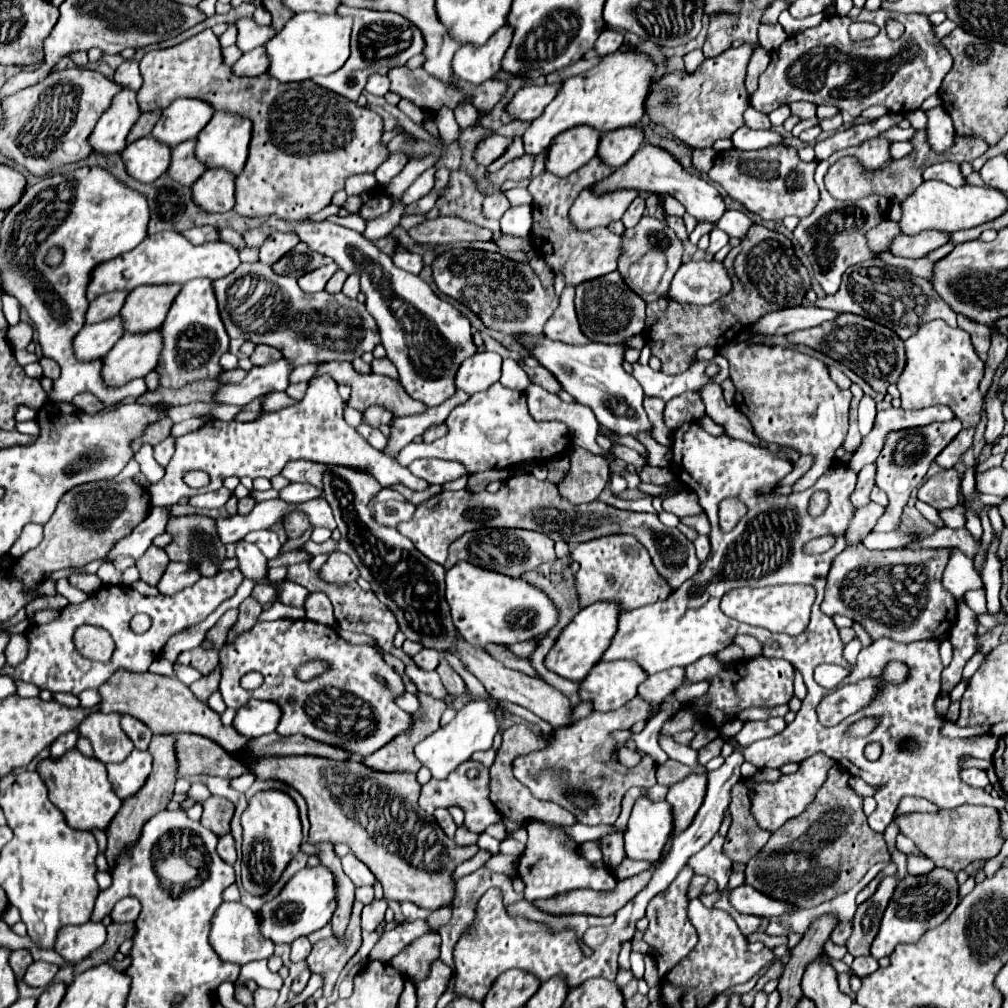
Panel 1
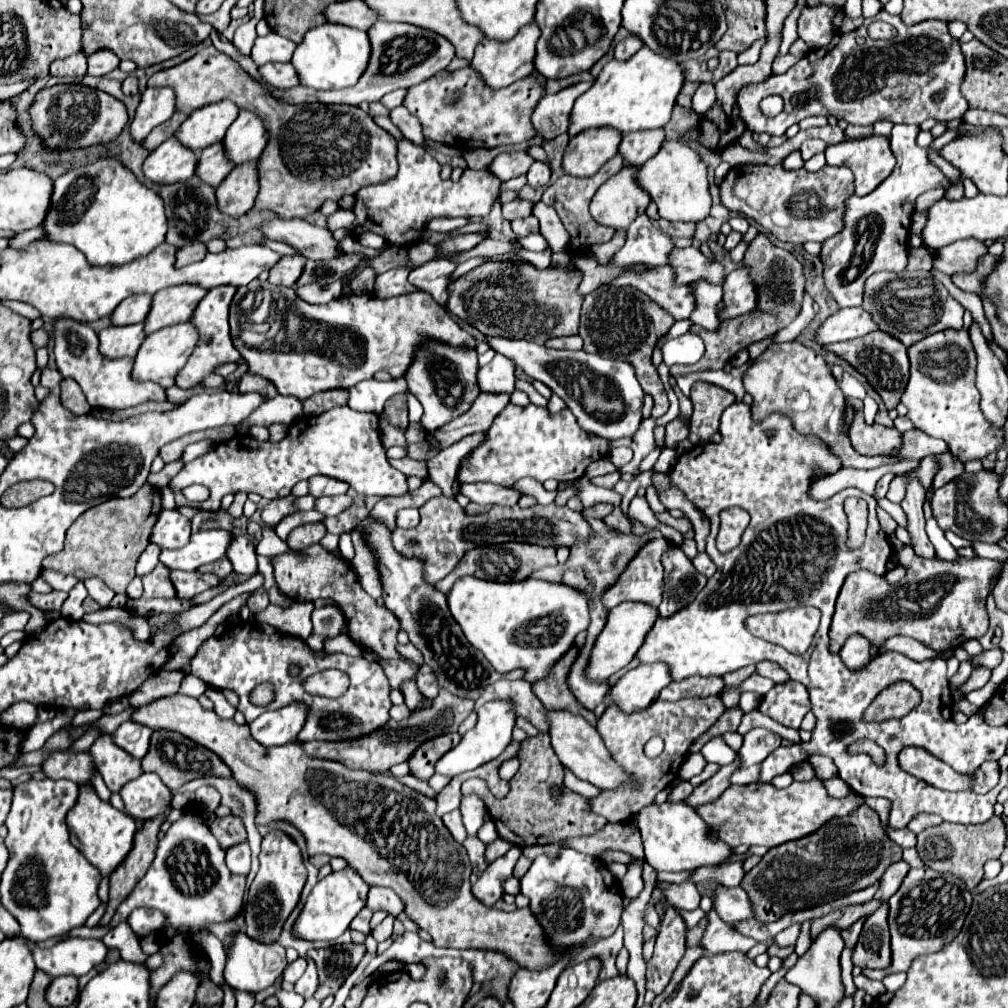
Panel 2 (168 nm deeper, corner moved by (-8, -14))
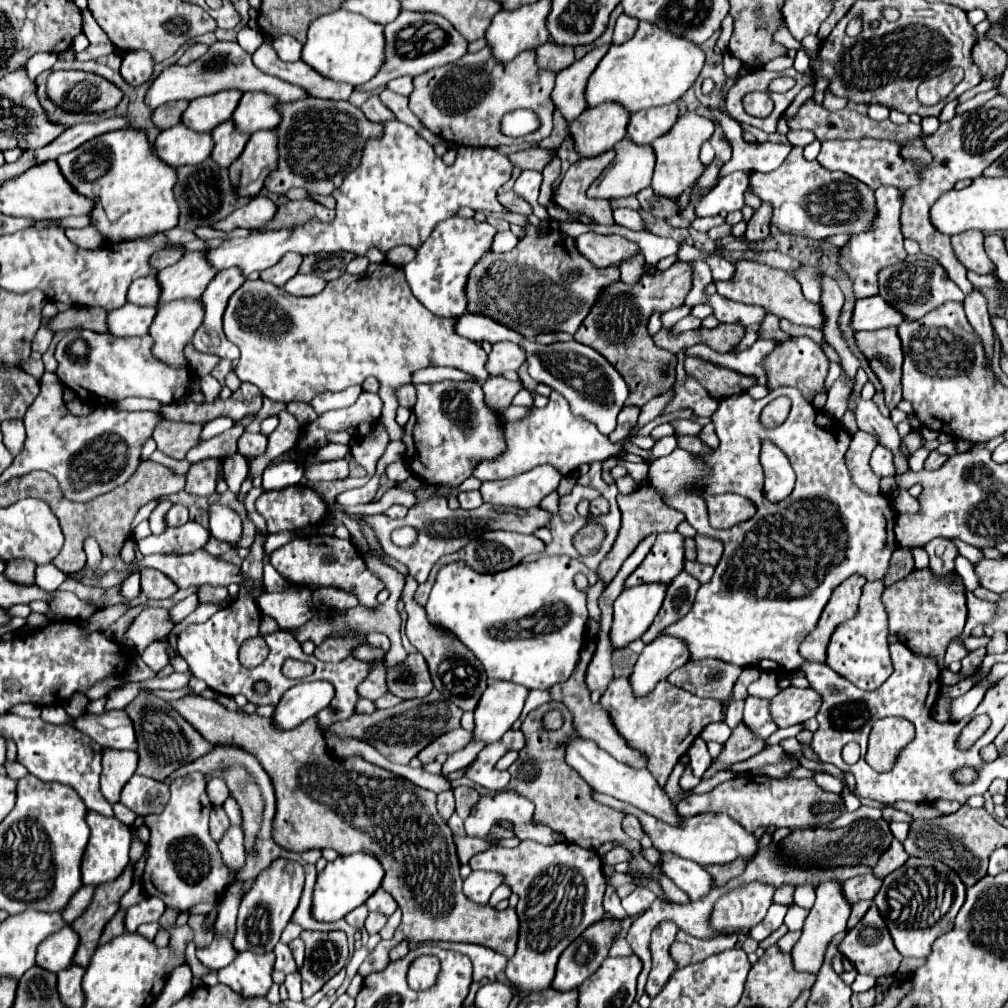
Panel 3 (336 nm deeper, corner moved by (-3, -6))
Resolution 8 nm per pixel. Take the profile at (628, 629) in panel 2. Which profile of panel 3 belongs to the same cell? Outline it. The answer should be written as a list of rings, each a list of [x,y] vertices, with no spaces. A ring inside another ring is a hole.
[[[647,583],[623,589],[613,603],[615,613],[609,637],[615,649],[627,647],[649,629],[663,603],[665,589],[665,583]]]

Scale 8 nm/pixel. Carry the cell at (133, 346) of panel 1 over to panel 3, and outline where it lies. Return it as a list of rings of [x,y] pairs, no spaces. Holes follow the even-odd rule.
[[[199,299],[163,303],[149,327],[149,335],[153,339],[153,355],[161,363],[171,363],[171,367],[187,367],[183,349],[187,343],[191,343],[193,333],[201,321],[203,307]]]

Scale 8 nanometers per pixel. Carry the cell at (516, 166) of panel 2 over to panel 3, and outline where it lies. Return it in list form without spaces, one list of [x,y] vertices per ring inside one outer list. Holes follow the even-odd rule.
[[[527,147],[523,151],[511,153],[507,155],[511,159],[511,163],[519,169],[535,169],[535,171],[543,171],[543,167],[549,163],[551,159],[551,151],[549,149],[541,149],[541,147]]]

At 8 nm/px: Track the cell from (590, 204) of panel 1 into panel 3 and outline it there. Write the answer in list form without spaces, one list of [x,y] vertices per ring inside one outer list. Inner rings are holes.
[[[625,137],[615,145],[615,151],[617,157],[613,163],[589,187],[587,195],[591,199],[629,197],[651,185],[655,165],[651,145],[641,147]]]

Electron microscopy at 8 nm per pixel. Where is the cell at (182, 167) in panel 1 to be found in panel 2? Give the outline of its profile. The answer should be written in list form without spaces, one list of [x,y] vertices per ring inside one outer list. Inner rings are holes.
[[[214,143],[210,147],[206,147],[200,153],[200,163],[196,169],[196,175],[200,175],[200,179],[204,179],[204,183],[212,183],[214,187],[218,187],[222,183],[222,179],[234,169],[236,165],[226,157],[224,145],[222,143]]]

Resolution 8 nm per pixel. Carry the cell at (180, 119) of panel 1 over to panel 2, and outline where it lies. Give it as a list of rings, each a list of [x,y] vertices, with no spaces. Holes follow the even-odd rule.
[[[224,99],[212,105],[204,105],[196,109],[188,119],[178,127],[176,137],[186,143],[186,147],[194,151],[202,151],[212,143],[220,143],[226,135],[226,129],[238,117],[238,107]]]

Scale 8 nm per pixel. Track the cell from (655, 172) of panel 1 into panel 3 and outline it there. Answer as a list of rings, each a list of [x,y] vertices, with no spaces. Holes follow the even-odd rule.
[[[685,113],[677,119],[675,127],[671,127],[671,131],[667,131],[667,135],[661,135],[659,139],[655,139],[655,143],[651,143],[653,151],[655,151],[655,175],[653,175],[653,191],[659,197],[667,197],[667,199],[677,199],[681,197],[687,189],[691,189],[697,179],[703,175],[705,165],[699,161],[699,149],[701,143],[707,141],[715,131],[715,123],[707,117],[695,115],[695,113]]]

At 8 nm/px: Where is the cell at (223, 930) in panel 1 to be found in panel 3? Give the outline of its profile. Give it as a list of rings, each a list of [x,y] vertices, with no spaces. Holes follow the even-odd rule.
[[[237,951],[235,959],[217,971],[219,983],[229,985],[243,997],[263,997],[271,987],[275,953]]]

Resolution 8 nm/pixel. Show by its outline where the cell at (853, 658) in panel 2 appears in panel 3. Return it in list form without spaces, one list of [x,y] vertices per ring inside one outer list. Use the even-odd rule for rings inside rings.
[[[883,581],[867,583],[863,587],[859,613],[835,629],[831,643],[827,647],[827,665],[835,669],[841,677],[849,679],[853,685],[865,691],[877,689],[893,671],[887,649],[887,613],[879,599],[881,591],[883,591]]]

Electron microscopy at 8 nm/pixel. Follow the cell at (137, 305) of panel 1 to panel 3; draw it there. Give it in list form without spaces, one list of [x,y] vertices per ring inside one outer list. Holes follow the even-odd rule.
[[[205,251],[185,253],[181,261],[157,273],[161,287],[159,303],[169,303],[175,299],[199,299],[207,289],[207,283],[217,271],[203,257]]]

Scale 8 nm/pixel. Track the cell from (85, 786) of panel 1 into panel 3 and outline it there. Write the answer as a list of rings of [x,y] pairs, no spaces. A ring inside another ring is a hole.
[[[87,811],[87,823],[91,829],[91,837],[81,863],[81,877],[85,885],[99,885],[105,881],[113,881],[121,875],[125,865],[129,863],[129,845],[131,845],[131,829],[121,823],[117,817],[95,815],[95,811]]]

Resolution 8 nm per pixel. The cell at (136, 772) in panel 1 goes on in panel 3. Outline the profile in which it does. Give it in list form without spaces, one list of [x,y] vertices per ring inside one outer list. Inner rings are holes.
[[[133,775],[121,791],[121,803],[135,811],[137,815],[159,813],[167,805],[169,799],[169,785],[147,779],[143,775]]]

